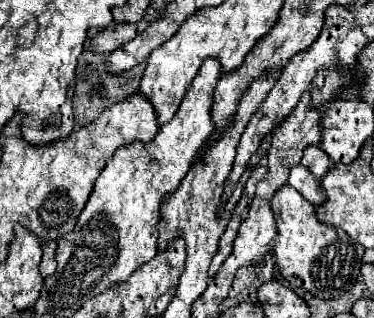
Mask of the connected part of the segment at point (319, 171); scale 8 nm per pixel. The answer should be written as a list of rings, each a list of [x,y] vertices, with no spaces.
[[[310,145],[304,149],[304,155],[302,155],[302,165],[306,169],[310,169],[314,173],[316,179],[322,179],[330,167],[330,157],[326,157],[326,153],[316,147],[316,145]]]

